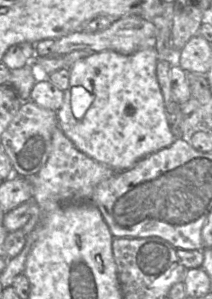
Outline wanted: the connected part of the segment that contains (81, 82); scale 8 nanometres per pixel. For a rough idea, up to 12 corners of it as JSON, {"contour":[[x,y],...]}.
{"contour":[[157,52],[69,69],[58,126],[115,171],[172,145]]}

